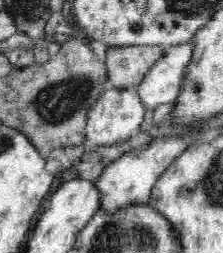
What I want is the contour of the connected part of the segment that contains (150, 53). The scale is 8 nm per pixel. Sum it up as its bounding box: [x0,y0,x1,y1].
[104,45,165,88]

